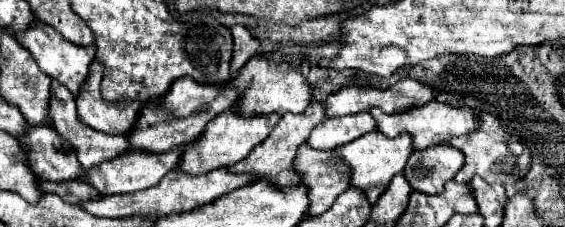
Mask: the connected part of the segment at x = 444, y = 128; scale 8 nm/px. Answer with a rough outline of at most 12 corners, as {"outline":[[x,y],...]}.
{"outline":[[436,100],[384,114],[368,110],[386,138],[412,136],[414,150],[476,128],[478,110]]}

